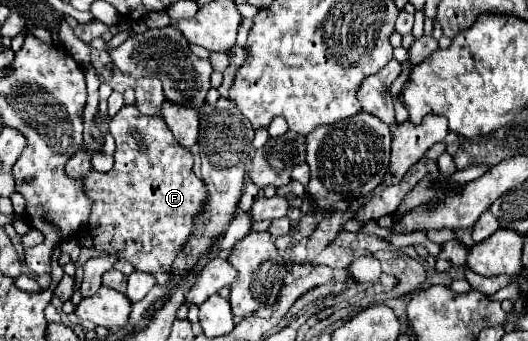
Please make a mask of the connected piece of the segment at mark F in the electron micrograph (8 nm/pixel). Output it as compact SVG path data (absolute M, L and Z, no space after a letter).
M125 105L109 125L115 139L115 165L105 175L85 175L85 193L93 201L89 233L93 247L105 253L119 253L139 271L155 275L157 283L167 281L167 269L175 253L191 233L191 221L203 205L207 189L193 173L189 149L179 145L161 115L143 115L135 105Z

